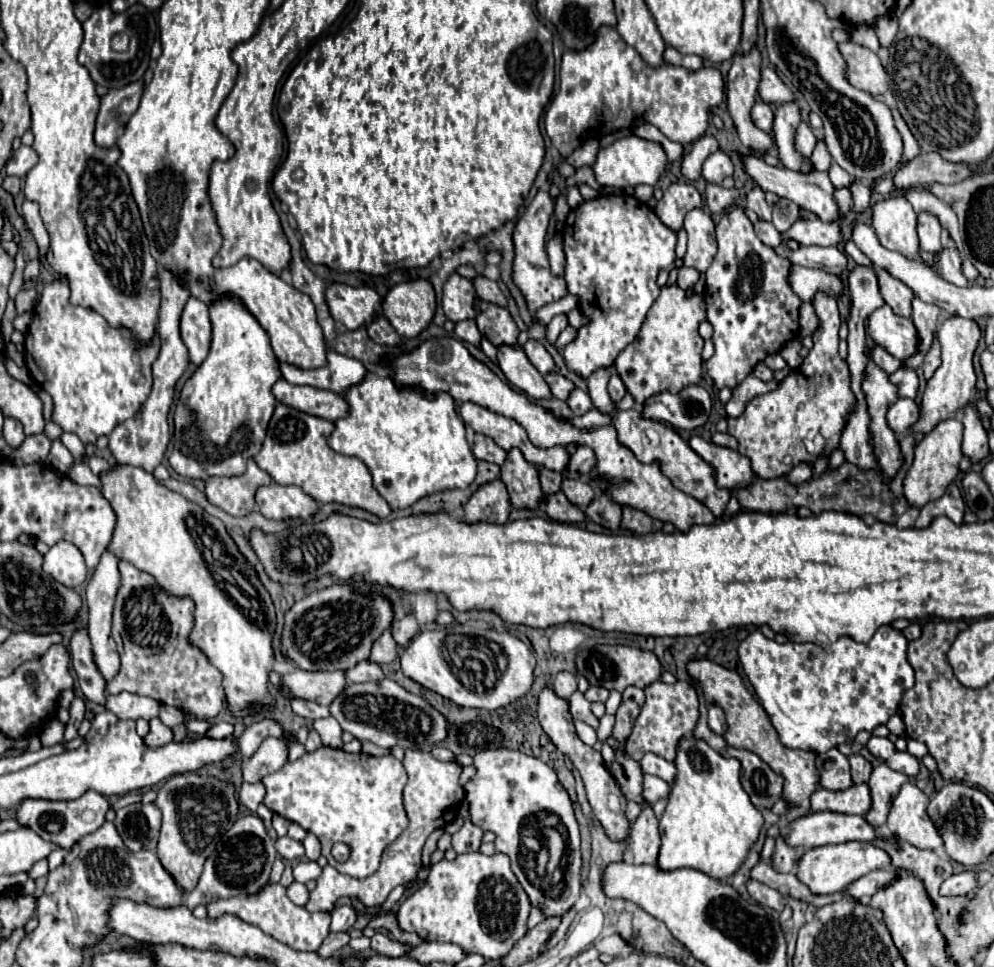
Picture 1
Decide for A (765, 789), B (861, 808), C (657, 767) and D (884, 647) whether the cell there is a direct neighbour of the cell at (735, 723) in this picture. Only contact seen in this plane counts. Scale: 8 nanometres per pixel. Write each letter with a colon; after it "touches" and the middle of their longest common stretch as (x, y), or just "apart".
A: touches (764, 762)
B: touches (810, 797)
C: apart
D: touches (777, 732)

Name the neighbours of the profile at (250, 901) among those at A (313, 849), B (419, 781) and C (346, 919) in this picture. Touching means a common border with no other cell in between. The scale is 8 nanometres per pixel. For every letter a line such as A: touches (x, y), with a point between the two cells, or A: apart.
A: apart
B: touches (315, 911)
C: touches (329, 923)

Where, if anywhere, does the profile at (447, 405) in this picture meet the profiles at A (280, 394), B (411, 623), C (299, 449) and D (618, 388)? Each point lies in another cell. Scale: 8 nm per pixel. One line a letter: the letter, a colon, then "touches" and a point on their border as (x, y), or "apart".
A: touches (347, 409)
B: apart
C: touches (362, 462)
D: apart

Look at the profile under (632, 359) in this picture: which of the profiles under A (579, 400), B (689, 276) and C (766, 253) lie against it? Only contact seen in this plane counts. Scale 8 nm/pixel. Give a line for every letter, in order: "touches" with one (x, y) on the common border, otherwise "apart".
A: apart
B: touches (680, 286)
C: touches (705, 306)

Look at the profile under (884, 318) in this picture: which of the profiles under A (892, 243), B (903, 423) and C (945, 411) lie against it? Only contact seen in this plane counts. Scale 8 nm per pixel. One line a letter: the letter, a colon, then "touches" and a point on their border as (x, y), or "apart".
A: apart
B: apart
C: apart

